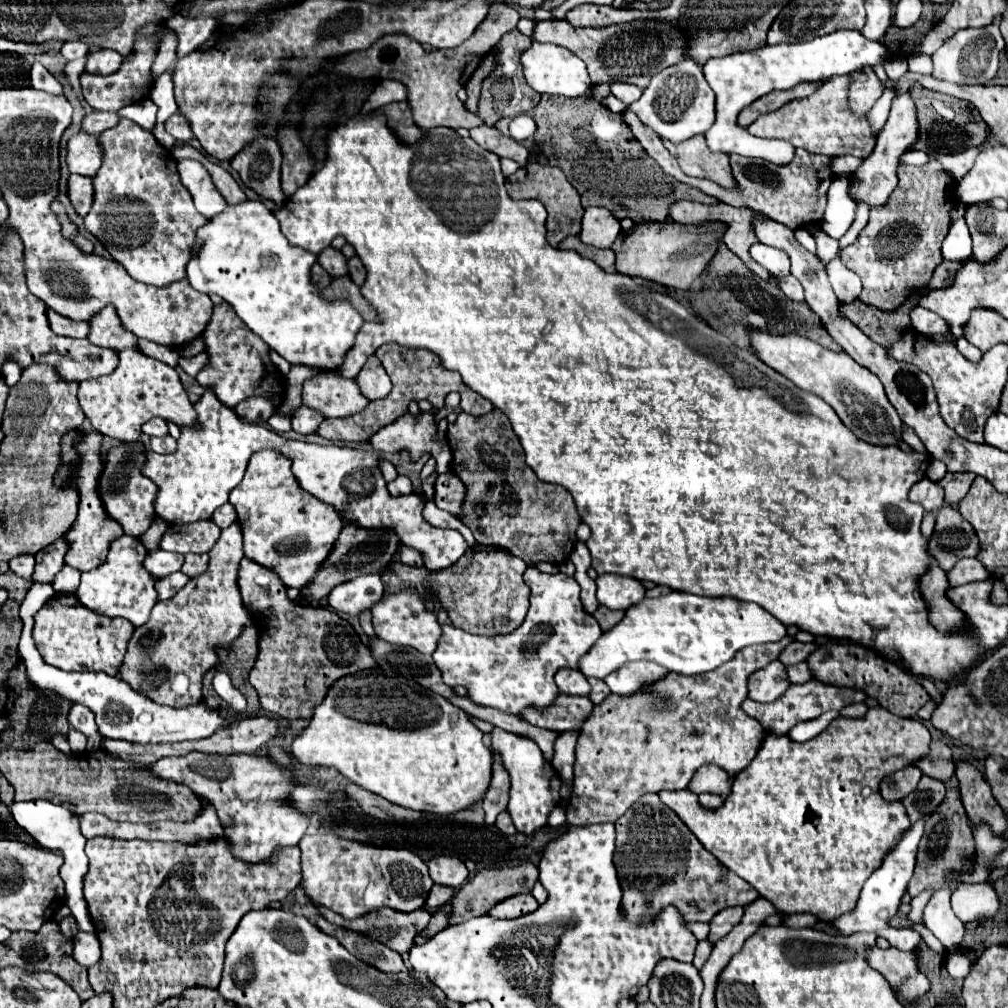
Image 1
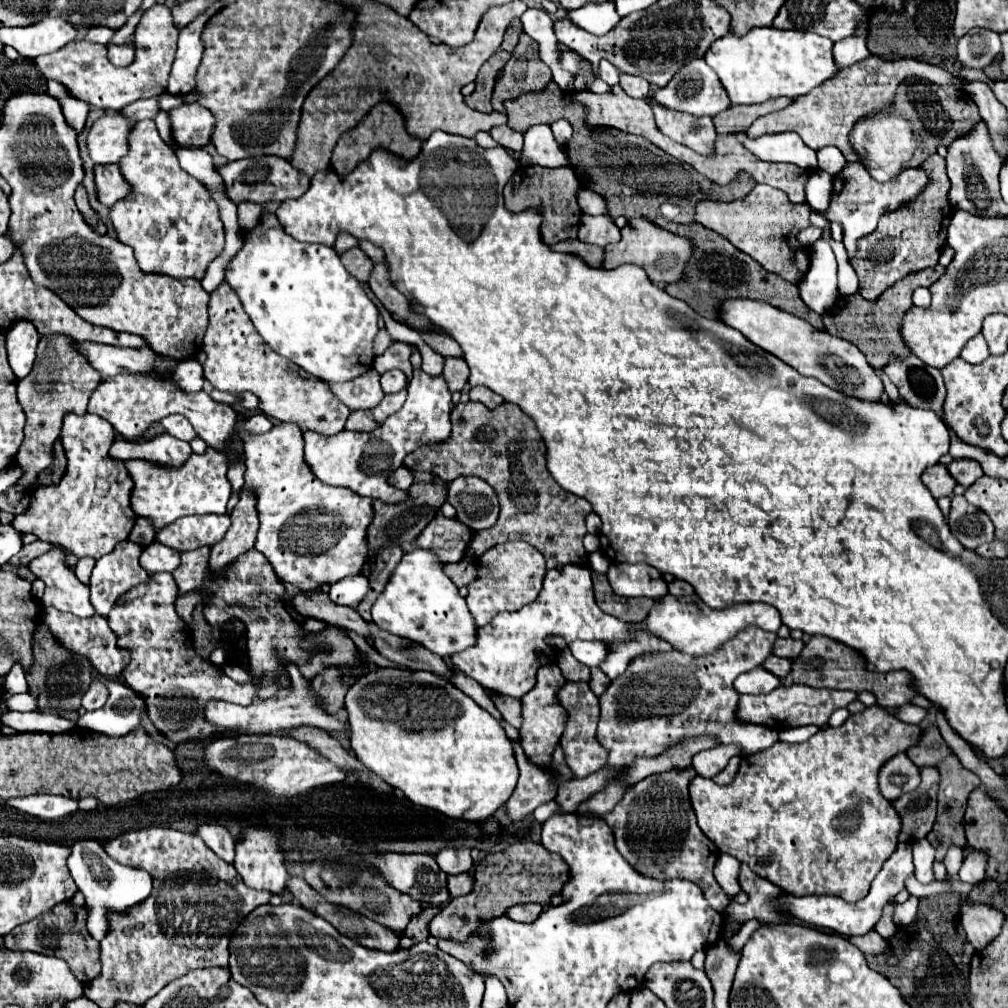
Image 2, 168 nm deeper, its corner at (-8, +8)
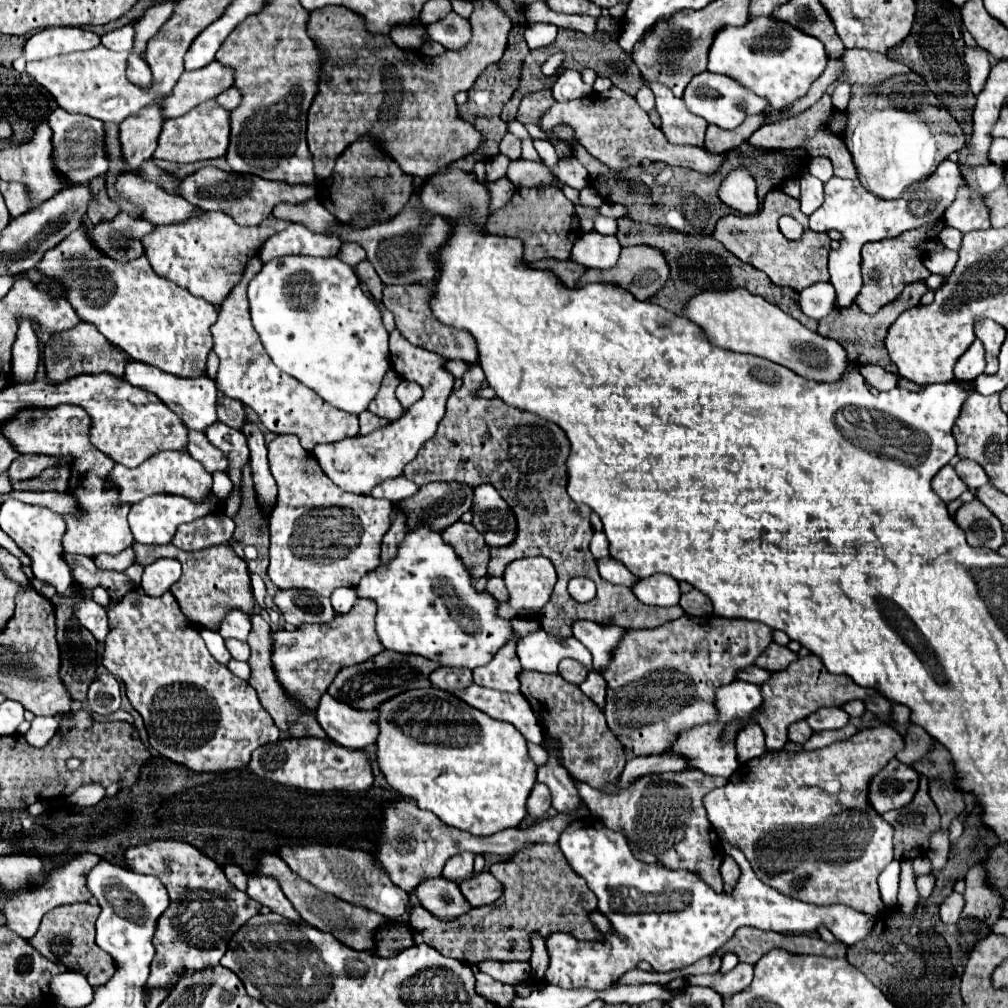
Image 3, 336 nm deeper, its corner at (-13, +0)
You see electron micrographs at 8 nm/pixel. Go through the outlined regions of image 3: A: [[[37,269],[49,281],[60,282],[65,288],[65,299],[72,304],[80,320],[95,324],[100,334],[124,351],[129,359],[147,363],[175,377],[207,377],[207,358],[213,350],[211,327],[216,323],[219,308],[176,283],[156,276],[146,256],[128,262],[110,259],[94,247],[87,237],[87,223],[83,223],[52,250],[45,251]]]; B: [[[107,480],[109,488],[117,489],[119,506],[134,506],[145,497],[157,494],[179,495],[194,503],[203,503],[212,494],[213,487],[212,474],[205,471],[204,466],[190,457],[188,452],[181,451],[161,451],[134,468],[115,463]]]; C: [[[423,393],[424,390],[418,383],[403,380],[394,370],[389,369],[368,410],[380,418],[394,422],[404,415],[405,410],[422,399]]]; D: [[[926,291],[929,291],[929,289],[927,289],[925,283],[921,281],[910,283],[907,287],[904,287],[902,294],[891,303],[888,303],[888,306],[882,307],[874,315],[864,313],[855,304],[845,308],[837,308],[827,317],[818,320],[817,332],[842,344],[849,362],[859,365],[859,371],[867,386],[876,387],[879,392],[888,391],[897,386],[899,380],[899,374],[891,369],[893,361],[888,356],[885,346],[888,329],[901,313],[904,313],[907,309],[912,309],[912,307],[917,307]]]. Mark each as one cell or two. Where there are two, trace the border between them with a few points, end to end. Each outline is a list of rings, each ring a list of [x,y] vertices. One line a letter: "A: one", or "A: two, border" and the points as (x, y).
A: one
B: one
C: two, border (402, 379), (395, 388), (394, 393), (404, 410)
D: two, border (859, 365), (871, 363), (890, 369)

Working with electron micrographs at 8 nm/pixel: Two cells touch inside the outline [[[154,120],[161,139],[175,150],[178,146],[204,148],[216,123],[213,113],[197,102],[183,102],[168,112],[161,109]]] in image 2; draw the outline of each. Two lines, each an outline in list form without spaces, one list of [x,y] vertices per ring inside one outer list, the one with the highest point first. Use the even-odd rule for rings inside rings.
[[[183,102],[183,105],[170,109],[168,115],[177,146],[204,148],[210,143],[216,121],[209,109],[197,102]]]
[[[162,109],[157,113],[157,116],[154,118],[155,127],[157,127],[157,131],[159,131],[161,139],[164,140],[165,143],[169,145],[169,147],[173,149],[177,149],[178,146],[174,142],[174,138],[172,135],[172,128],[170,127],[170,117],[167,111],[162,111]]]

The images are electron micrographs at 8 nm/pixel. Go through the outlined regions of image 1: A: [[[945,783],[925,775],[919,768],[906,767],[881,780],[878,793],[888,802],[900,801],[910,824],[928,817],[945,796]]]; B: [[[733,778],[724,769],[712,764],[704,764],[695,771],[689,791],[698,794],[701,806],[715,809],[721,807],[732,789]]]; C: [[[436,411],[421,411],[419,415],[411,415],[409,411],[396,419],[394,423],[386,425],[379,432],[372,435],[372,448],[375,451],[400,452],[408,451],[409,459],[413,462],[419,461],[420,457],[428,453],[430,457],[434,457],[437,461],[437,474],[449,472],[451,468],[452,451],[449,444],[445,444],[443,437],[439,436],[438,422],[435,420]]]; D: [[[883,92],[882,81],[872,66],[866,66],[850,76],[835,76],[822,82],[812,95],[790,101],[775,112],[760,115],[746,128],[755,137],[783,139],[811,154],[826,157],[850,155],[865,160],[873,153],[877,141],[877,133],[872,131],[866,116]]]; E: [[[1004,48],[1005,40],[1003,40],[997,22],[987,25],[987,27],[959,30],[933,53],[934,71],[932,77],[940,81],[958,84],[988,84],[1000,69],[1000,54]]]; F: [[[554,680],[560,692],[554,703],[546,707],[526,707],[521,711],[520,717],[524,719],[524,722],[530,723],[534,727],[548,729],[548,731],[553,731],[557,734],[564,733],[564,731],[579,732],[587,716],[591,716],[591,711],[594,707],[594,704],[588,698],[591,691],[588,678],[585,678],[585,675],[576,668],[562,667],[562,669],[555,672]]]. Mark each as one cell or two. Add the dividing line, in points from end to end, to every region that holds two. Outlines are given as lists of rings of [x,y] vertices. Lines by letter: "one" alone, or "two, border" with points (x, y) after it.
A: two, border (923, 773), (916, 787), (900, 801)
B: two, border (698, 794), (703, 791), (714, 792), (725, 798)
C: one
D: two, border (850, 75), (851, 81), (848, 88), (849, 109), (854, 114), (865, 116)
E: one
F: two, border (560, 692), (574, 695), (587, 696)

